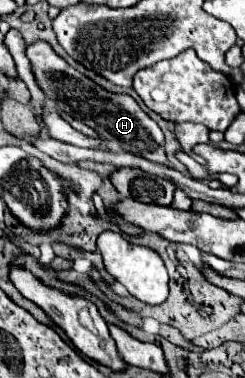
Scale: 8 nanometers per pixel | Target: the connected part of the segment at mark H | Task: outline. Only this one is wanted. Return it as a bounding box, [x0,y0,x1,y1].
[27,42,167,166]

